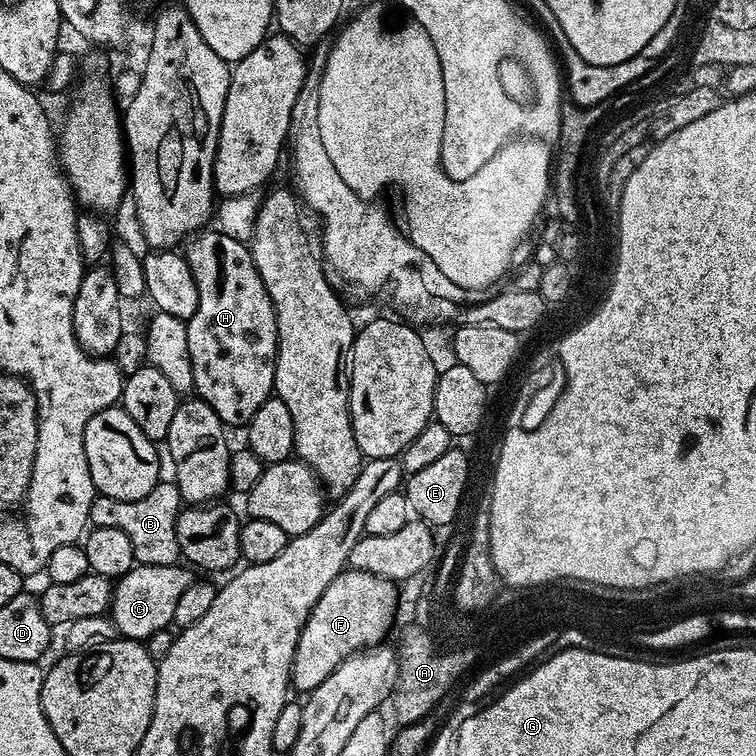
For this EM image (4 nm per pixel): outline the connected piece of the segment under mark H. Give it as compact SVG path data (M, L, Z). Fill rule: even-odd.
M219 230L201 231L187 241L186 259L198 286L198 310L186 321L192 363L192 387L225 425L247 425L258 414L262 402L273 395L276 383L276 311L245 241L235 240Z

